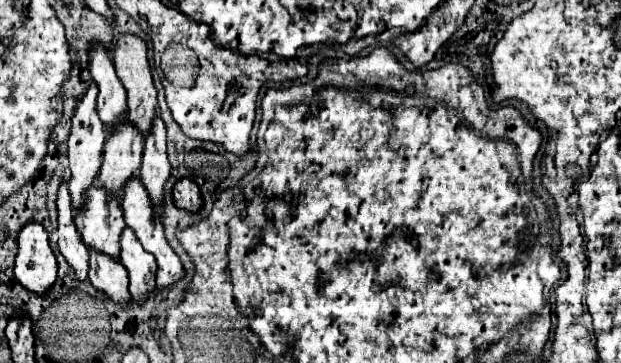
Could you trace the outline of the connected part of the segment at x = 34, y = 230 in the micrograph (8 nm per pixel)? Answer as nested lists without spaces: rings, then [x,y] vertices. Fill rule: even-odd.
[[[30,221],[18,231],[16,253],[16,279],[38,295],[44,295],[56,281],[56,257],[48,243],[48,233],[42,223]]]

